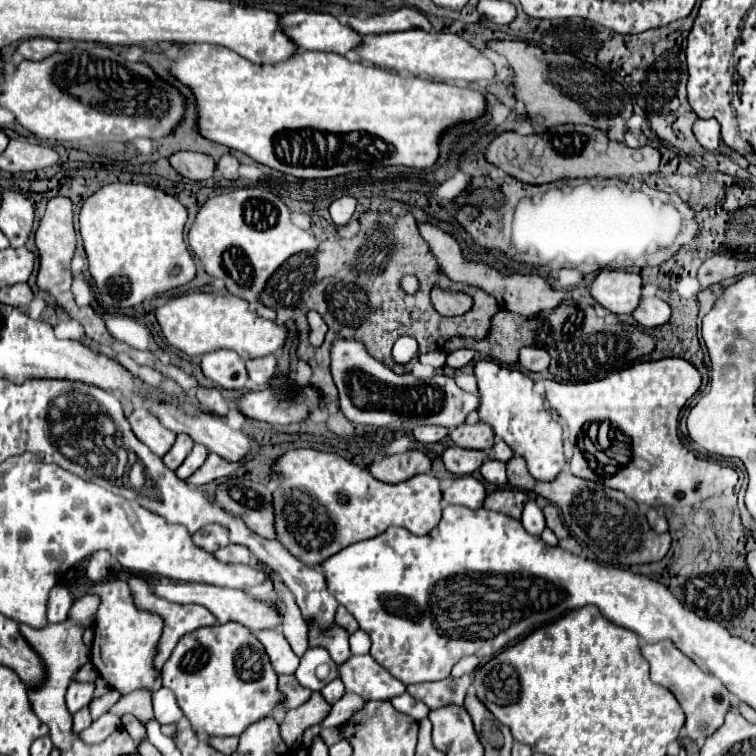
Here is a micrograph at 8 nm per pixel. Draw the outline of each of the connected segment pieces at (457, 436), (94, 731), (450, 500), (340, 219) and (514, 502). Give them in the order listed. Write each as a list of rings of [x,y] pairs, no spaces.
[[[477,422],[477,424],[461,424],[451,432],[451,440],[461,448],[473,448],[473,450],[485,450],[489,452],[493,446],[495,432],[489,424]]]
[[[103,714],[99,720],[95,720],[83,734],[81,738],[87,742],[87,744],[99,744],[103,742],[109,734],[113,734],[115,730],[121,728],[121,720],[119,716],[113,716],[113,714]]]
[[[473,476],[453,478],[453,482],[447,488],[443,488],[445,504],[461,504],[475,510],[483,506],[483,498],[485,498],[485,486]]]
[[[341,196],[329,206],[329,212],[331,212],[335,226],[343,226],[349,222],[349,218],[355,212],[355,204],[357,204],[357,200],[353,196]]]
[[[511,486],[493,488],[487,494],[487,500],[485,500],[487,510],[505,514],[505,516],[515,518],[515,520],[521,518],[521,512],[523,512],[525,504],[527,504],[527,494],[519,488],[511,488]]]

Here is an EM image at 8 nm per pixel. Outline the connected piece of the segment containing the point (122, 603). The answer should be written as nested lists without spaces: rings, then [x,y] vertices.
[[[123,580],[91,584],[87,588],[87,594],[99,598],[99,608],[93,626],[95,638],[91,646],[91,662],[95,664],[99,676],[107,682],[107,686],[119,690],[121,694],[129,694],[139,688],[149,688],[153,692],[159,690],[161,672],[153,668],[153,656],[163,632],[163,620],[157,614],[137,610],[133,606],[131,590]]]

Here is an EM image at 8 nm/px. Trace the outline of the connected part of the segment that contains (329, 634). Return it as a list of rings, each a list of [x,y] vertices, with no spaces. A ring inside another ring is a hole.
[[[311,626],[309,628],[309,646],[323,646],[323,648],[327,648],[331,658],[337,664],[345,662],[351,656],[349,634],[343,628],[339,628],[339,626],[333,626],[327,632],[321,632],[317,626]]]

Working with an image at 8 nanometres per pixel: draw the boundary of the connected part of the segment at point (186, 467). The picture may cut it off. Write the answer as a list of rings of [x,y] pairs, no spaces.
[[[195,444],[193,446],[193,450],[191,450],[191,454],[189,454],[189,458],[175,470],[175,474],[181,478],[181,480],[185,480],[185,478],[189,478],[199,466],[203,466],[203,462],[205,462],[205,458],[207,458],[207,450],[203,450],[203,446],[199,446],[199,444]]]

